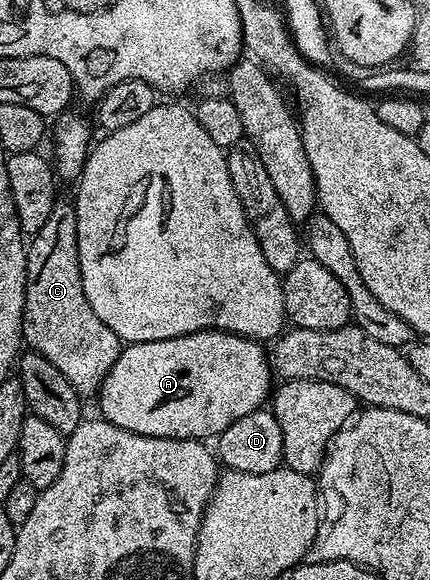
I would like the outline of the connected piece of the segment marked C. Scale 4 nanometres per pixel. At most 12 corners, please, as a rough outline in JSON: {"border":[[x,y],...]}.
{"border":[[73,202],[29,240],[22,333],[82,397],[123,349],[84,297]]}

